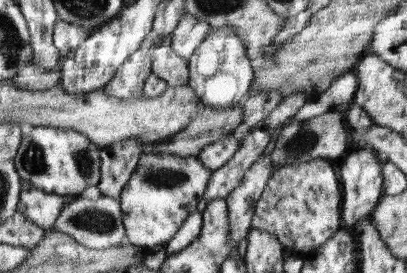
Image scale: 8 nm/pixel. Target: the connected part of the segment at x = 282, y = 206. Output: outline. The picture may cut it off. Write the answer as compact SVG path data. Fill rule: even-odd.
M319 158L302 164L275 169L258 200L253 227L275 234L288 252L306 255L321 248L341 225L341 187L329 159Z

